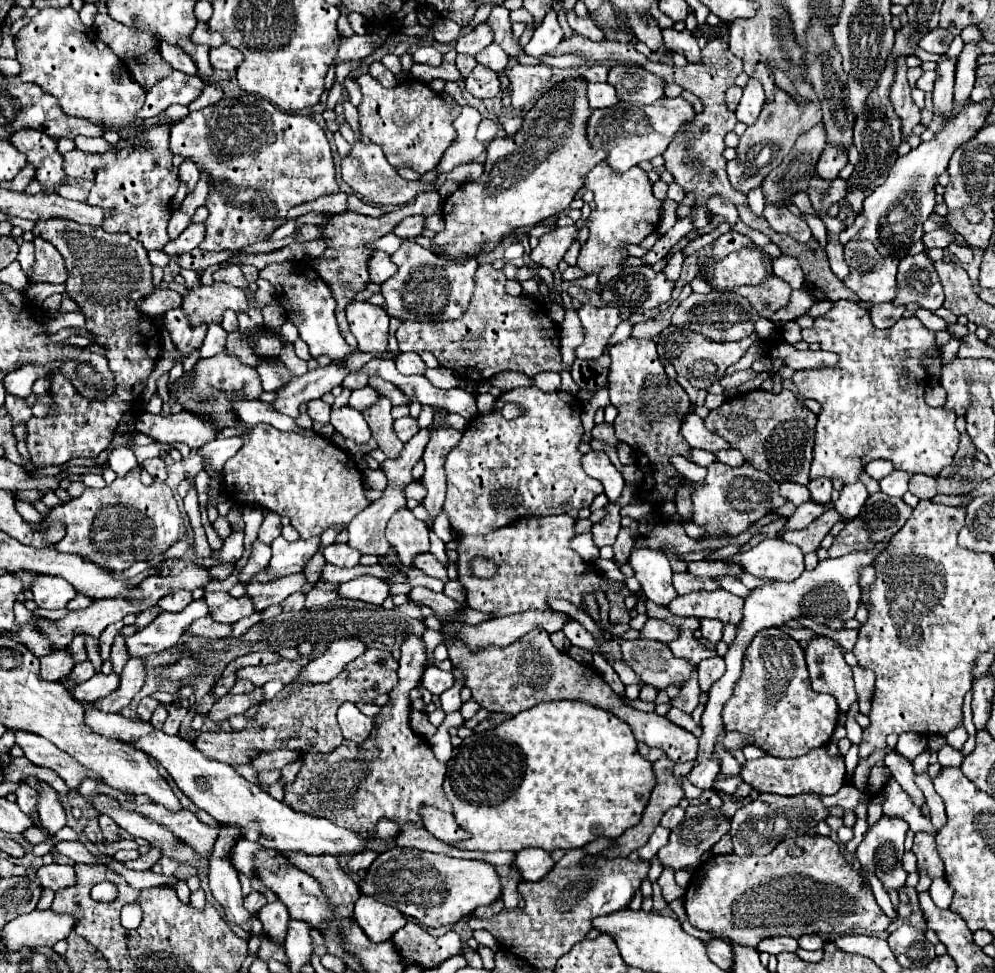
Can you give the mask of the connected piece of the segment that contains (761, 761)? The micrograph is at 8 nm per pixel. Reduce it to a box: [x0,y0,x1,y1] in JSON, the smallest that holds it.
[740,746,846,796]

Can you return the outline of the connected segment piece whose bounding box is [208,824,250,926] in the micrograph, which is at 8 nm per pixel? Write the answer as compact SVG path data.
M224 824L222 832L218 834L218 844L214 844L214 852L210 856L208 878L212 896L222 904L226 918L240 926L242 922L250 920L250 914L242 906L238 872L234 872L232 864L226 864L226 848L234 844L234 836L242 836L242 832L238 832L238 828L230 828L230 824Z

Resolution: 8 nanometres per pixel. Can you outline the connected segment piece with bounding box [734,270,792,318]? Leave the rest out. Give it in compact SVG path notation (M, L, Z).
M770 270L766 280L762 280L762 284L734 288L734 292L746 296L750 300L750 304L758 310L760 316L770 318L778 308L788 304L792 290L790 290L790 286L784 280L778 280L774 276L774 272Z

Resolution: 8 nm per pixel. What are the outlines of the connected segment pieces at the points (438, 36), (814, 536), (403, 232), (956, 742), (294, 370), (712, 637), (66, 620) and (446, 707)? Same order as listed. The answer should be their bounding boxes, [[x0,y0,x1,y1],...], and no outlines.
[[434,18,462,43],[782,508,846,552],[394,216,424,238],[946,726,968,751],[280,344,308,376],[700,620,724,644],[14,596,144,650],[440,666,464,714]]

